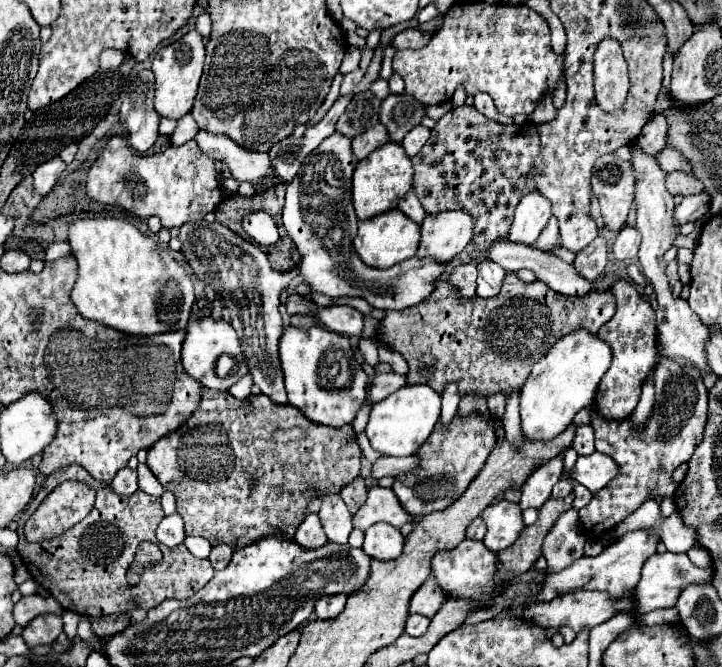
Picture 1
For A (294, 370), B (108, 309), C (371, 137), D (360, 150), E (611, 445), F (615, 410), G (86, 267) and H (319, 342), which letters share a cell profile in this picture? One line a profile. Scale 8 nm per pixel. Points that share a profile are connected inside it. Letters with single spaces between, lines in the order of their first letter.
A H
B G
C D
E
F

